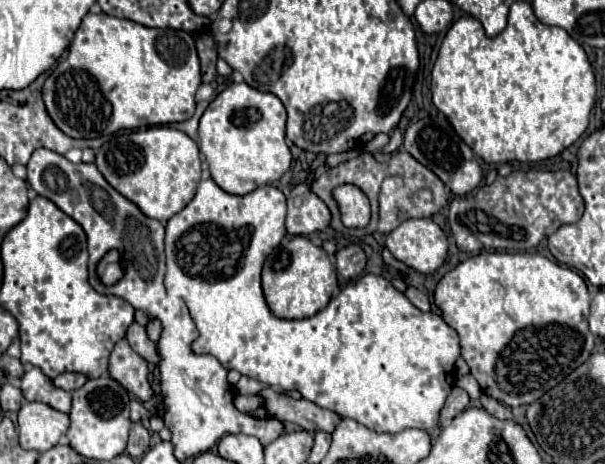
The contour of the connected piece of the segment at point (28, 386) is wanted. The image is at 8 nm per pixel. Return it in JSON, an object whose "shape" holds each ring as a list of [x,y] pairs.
{"shape":[[[30,367],[22,377],[22,395],[26,401],[42,401],[62,413],[70,413],[70,393],[56,387],[50,377],[46,377],[38,367]]]}

